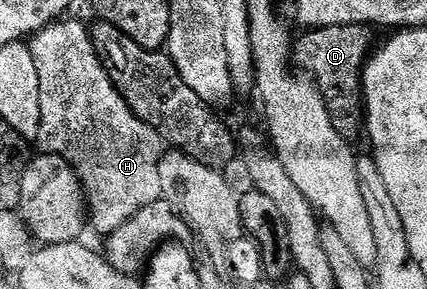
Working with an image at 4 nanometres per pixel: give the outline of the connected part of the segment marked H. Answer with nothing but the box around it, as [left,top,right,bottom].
[29,19,163,235]

